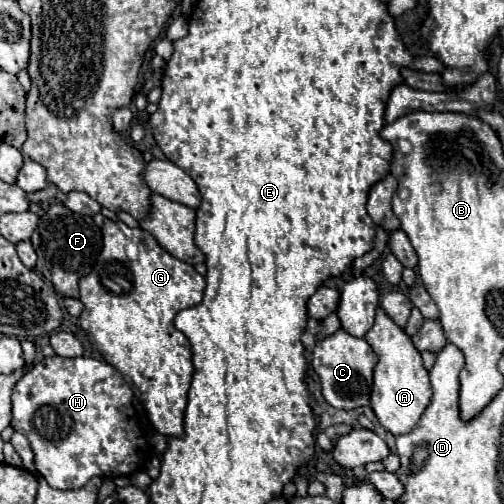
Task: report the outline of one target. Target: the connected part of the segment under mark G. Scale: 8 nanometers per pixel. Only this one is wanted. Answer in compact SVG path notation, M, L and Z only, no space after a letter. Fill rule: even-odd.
M105 220L103 250L93 272L81 278L79 290L79 300L85 304L79 320L93 346L123 374L143 402L153 428L163 436L183 438L183 414L195 368L189 340L173 326L173 318L179 310L201 302L205 278L191 264L165 252L149 232ZM129 242L139 250L137 260L129 260L125 254Z

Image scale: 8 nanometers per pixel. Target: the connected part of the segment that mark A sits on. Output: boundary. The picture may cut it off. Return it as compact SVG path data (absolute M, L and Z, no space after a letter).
M383 308L377 310L373 328L365 334L365 340L375 350L379 362L375 366L375 384L371 392L371 408L381 422L381 426L391 432L393 436L401 436L411 432L425 408L431 402L431 384L429 384L429 372L423 368L421 354L413 346L411 338L395 326L395 322L383 312Z

